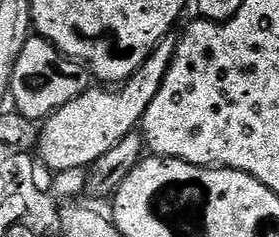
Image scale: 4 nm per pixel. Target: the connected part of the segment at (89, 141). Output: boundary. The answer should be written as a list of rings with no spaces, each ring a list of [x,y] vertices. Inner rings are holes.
[[[174,37],[163,38],[157,49],[147,57],[145,64],[141,64],[141,68],[137,68],[137,72],[133,72],[133,76],[118,88],[99,88],[103,90],[89,88],[84,94],[77,96],[77,100],[65,104],[57,112],[50,114],[42,123],[39,132],[38,161],[42,165],[44,162],[51,172],[71,168],[89,168],[98,158],[105,156],[105,152],[109,152],[109,148],[113,148],[113,144],[121,141],[126,134],[132,133],[142,123],[145,108],[149,108],[149,104],[153,104],[153,96],[157,96],[157,92],[165,80],[165,72],[169,72],[169,64],[175,55],[175,44],[176,39]]]

